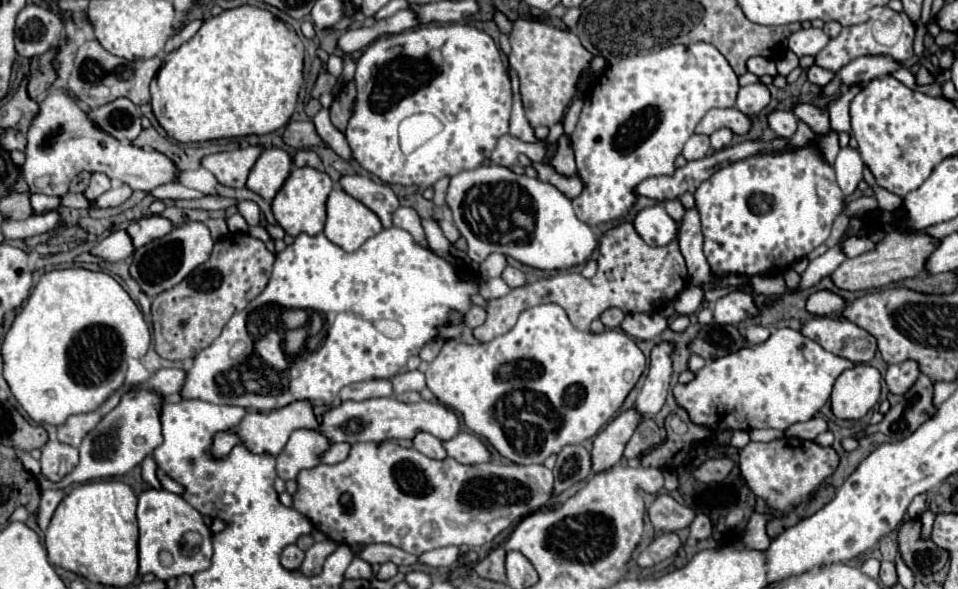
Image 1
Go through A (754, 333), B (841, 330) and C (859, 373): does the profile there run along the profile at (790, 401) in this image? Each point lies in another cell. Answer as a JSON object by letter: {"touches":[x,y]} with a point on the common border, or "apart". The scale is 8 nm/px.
{"A":{"touches":[760,342]},"B":{"touches":[824,348]},"C":{"touches":[836,379]}}

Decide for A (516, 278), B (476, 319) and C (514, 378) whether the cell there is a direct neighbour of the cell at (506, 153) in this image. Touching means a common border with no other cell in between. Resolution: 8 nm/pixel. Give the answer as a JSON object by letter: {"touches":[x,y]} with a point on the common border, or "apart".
{"A":"apart","B":"apart","C":"apart"}

